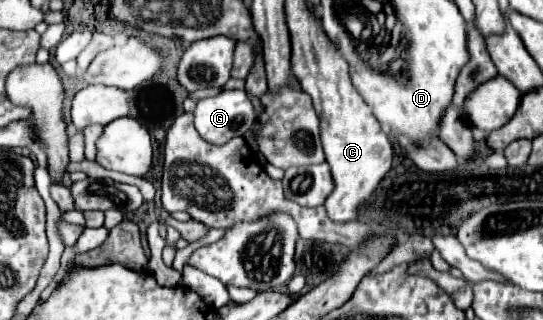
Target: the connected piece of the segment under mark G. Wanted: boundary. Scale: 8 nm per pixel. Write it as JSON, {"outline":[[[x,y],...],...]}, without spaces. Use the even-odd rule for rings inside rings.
{"outline":[[[223,90],[213,98],[199,100],[195,108],[195,128],[211,144],[225,144],[235,136],[245,136],[253,120],[255,110],[245,90]]]}

